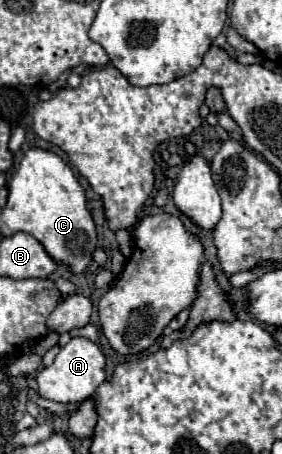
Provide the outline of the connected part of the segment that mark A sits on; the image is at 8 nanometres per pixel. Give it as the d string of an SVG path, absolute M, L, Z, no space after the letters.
M74 337L68 345L62 347L62 351L56 355L50 367L42 367L42 371L38 371L36 375L38 395L56 403L80 403L88 399L98 389L98 385L104 383L106 379L104 367L106 367L106 357L98 349L98 345L94 345L90 339Z

